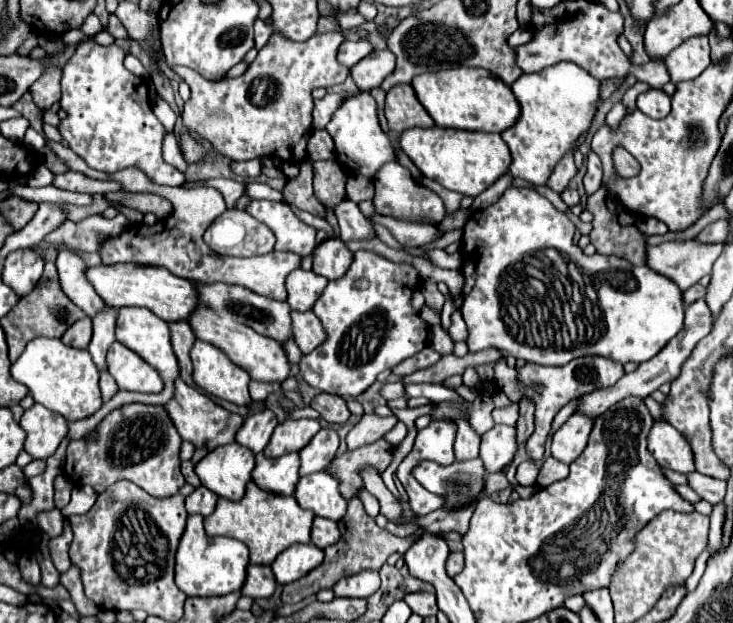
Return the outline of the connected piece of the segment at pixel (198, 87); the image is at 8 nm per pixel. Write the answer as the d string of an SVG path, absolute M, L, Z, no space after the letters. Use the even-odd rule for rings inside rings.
M275 33L249 69L235 79L207 81L185 66L172 68L191 87L191 99L183 107L183 125L191 135L209 141L215 155L229 159L273 155L283 163L303 161L307 157L307 133L313 131L311 91L343 83L349 75L349 69L337 63L343 39L341 33L317 33L309 41L297 43Z

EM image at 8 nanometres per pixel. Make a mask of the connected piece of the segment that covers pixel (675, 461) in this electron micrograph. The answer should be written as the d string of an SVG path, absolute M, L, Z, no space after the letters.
M655 421L647 439L649 451L661 467L669 467L679 473L691 473L695 469L689 443L673 425Z

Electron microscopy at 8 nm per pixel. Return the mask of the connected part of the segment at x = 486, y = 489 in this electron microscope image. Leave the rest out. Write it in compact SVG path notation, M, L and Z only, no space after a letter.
M505 471L491 473L491 475L487 475L485 485L483 485L483 497L485 495L491 495L491 493L495 493L499 489L505 489L505 487L509 487L509 481L505 479Z

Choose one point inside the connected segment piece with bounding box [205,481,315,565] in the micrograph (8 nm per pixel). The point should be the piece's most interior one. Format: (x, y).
(268, 524)

